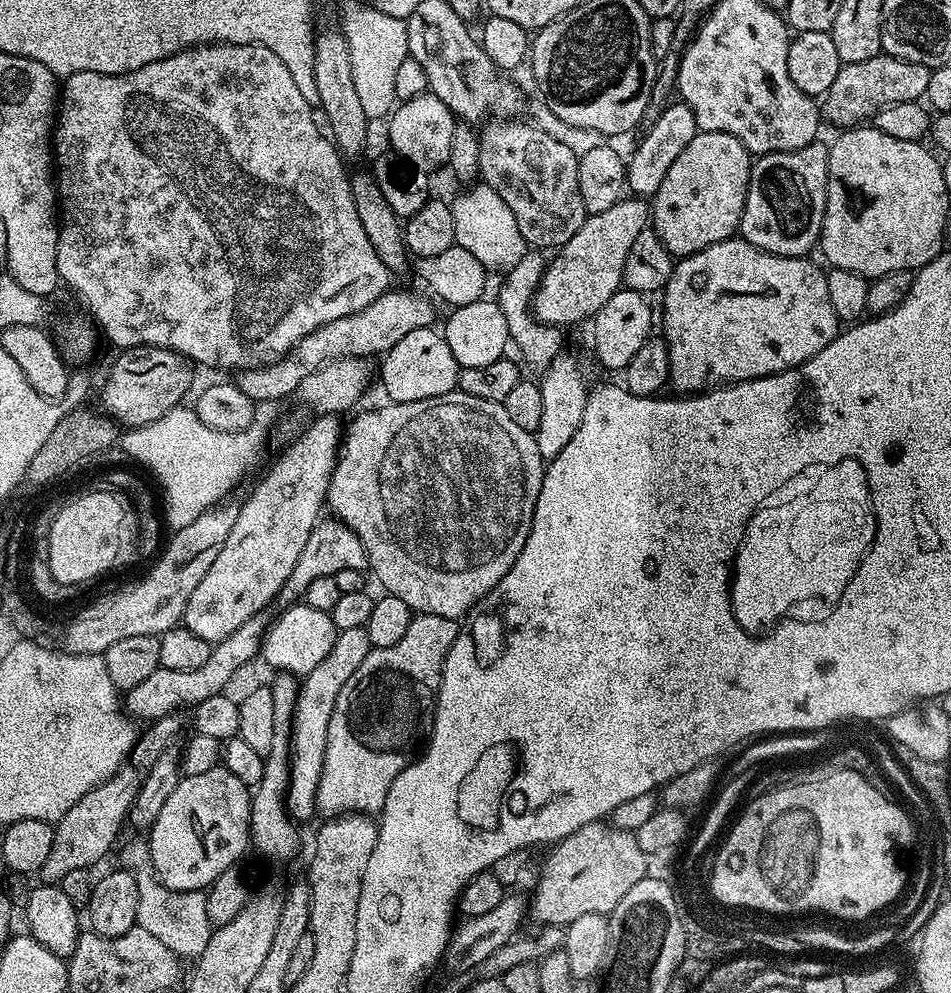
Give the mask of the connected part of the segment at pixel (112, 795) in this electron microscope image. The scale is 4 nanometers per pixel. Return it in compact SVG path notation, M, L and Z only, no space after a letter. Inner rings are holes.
M171 714L163 716L160 720L153 720L143 729L138 743L130 757L131 762L126 762L105 782L99 784L94 790L82 794L60 820L55 821L52 833L54 846L50 846L50 858L46 858L46 866L42 866L38 873L39 879L44 882L59 882L74 870L83 868L91 869L112 847L120 836L120 827L125 827L128 812L136 800L142 779L141 769L147 770L152 763L162 754L162 750L177 739L180 730L180 716ZM132 763L141 764L141 769L136 769Z

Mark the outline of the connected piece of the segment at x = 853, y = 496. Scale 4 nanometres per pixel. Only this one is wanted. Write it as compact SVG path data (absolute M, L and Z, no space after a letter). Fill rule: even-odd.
M851 458L839 460L833 464L823 466L813 466L797 472L795 476L783 481L784 500L773 499L765 502L756 509L756 513L748 520L748 525L744 527L744 540L740 547L736 549L736 559L730 568L730 587L732 589L732 613L736 619L737 628L743 632L753 634L763 633L773 626L781 623L799 604L821 604L824 610L831 610L836 607L836 603L842 598L846 586L854 578L861 560L868 553L868 547L872 544L872 539L876 536L876 513L872 510L872 498L868 494L868 476L864 473L862 465Z

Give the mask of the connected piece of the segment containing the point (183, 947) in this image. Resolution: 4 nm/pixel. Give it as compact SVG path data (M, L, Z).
M147 843L128 844L124 848L124 856L128 859L127 867L135 870L134 875L138 882L138 918L136 923L142 930L150 930L158 942L170 946L170 950L181 958L195 958L202 950L206 950L206 942L211 938L214 926L208 921L206 914L206 895L204 892L169 892L166 886L162 886L156 879L151 867L145 866L149 863Z

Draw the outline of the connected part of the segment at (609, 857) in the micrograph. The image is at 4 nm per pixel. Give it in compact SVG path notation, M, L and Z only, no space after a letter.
M597 822L582 826L582 830L574 830L566 838L557 840L547 849L548 857L540 868L540 881L536 884L536 893L530 896L530 916L537 920L536 924L543 926L556 924L566 926L574 922L574 918L582 918L582 914L602 914L608 916L618 906L626 893L640 880L649 875L649 853L644 852L636 841L635 835L626 830L613 828L611 823Z

